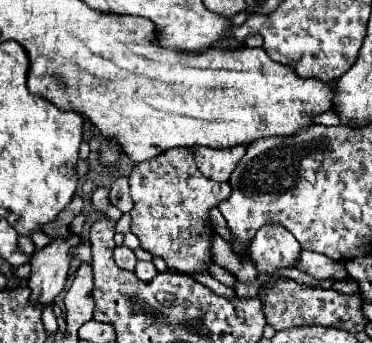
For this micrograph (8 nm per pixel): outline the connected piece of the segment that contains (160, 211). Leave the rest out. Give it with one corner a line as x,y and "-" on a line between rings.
172,148
148,162
134,164
130,188
134,200
130,212
132,232
140,238
140,248
162,258
170,270
210,274
208,266
214,264
210,250
214,230
208,214
212,208
218,208
220,202
230,198
232,186
228,182
204,178
204,174
196,170
196,162
192,162
190,148

